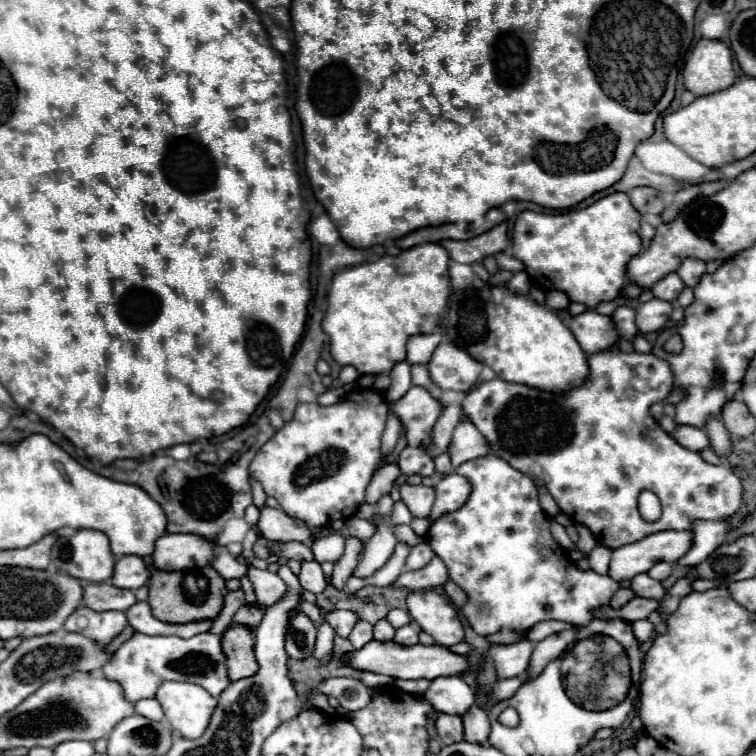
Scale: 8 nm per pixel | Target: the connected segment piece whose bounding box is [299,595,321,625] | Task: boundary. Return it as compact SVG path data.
M301 595L301 599L299 599L299 605L301 605L301 611L313 621L313 623L321 623L321 613L319 613L319 609L311 603L311 601L307 601L305 599L305 595Z

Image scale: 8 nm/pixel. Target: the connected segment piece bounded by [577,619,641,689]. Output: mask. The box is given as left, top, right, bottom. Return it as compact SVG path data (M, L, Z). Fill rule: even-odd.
M593 619L587 627L579 629L577 637L591 637L593 633L601 633L601 635L609 635L615 641L619 641L629 657L631 663L631 677L633 677L633 687L637 689L639 685L639 675L641 675L641 653L639 653L639 641L633 637L631 625L623 619L611 619L611 621L603 621L603 619Z

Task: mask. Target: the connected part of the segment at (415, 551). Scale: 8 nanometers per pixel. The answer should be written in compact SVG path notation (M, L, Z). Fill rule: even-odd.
M423 541L423 543L419 543L419 545L415 545L415 547L411 549L411 553L409 553L409 557L407 557L407 563L405 563L405 569L417 571L417 569L425 567L433 557L435 557L435 553L433 553L431 545L429 545L427 541Z

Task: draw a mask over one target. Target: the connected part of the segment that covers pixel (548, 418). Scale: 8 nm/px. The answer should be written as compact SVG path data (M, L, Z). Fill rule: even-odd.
M605 349L587 355L587 365L589 377L579 387L565 393L551 393L527 385L507 383L503 379L491 379L465 395L461 403L463 415L487 439L491 455L495 453L513 469L529 475L537 487L545 487L549 495L559 501L559 509L563 513L569 515L571 503L571 519L585 525L597 543L603 543L609 549L635 543L665 529L691 529L695 519L727 519L741 507L741 479L733 473L733 469L705 463L699 453L681 447L669 433L665 433L649 413L649 407L665 401L675 385L671 365L665 359L655 357L653 353L619 353L615 349ZM643 489L653 491L663 503L663 515L655 523L643 521L637 511L635 495Z

